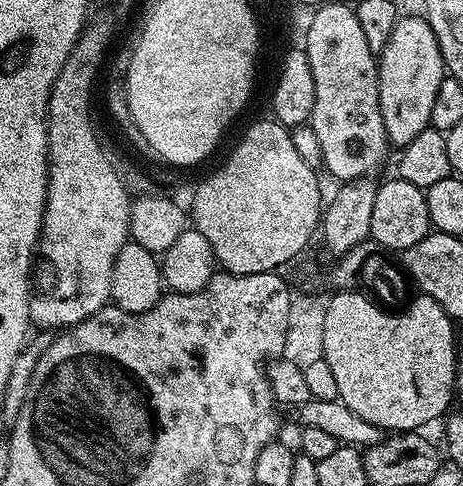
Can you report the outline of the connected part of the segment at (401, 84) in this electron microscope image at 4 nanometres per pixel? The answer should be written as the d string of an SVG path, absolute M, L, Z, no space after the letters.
M399 16L377 63L380 115L384 119L386 139L391 146L401 147L412 143L420 131L430 128L432 102L442 78L447 76L438 40L425 16Z

